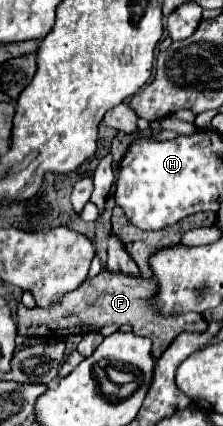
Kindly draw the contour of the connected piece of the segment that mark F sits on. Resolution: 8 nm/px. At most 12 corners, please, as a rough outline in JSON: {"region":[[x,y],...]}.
{"region":[[103,270],[49,310],[19,304],[21,336],[109,336],[131,324],[159,358],[201,314],[151,308],[155,280]]}

